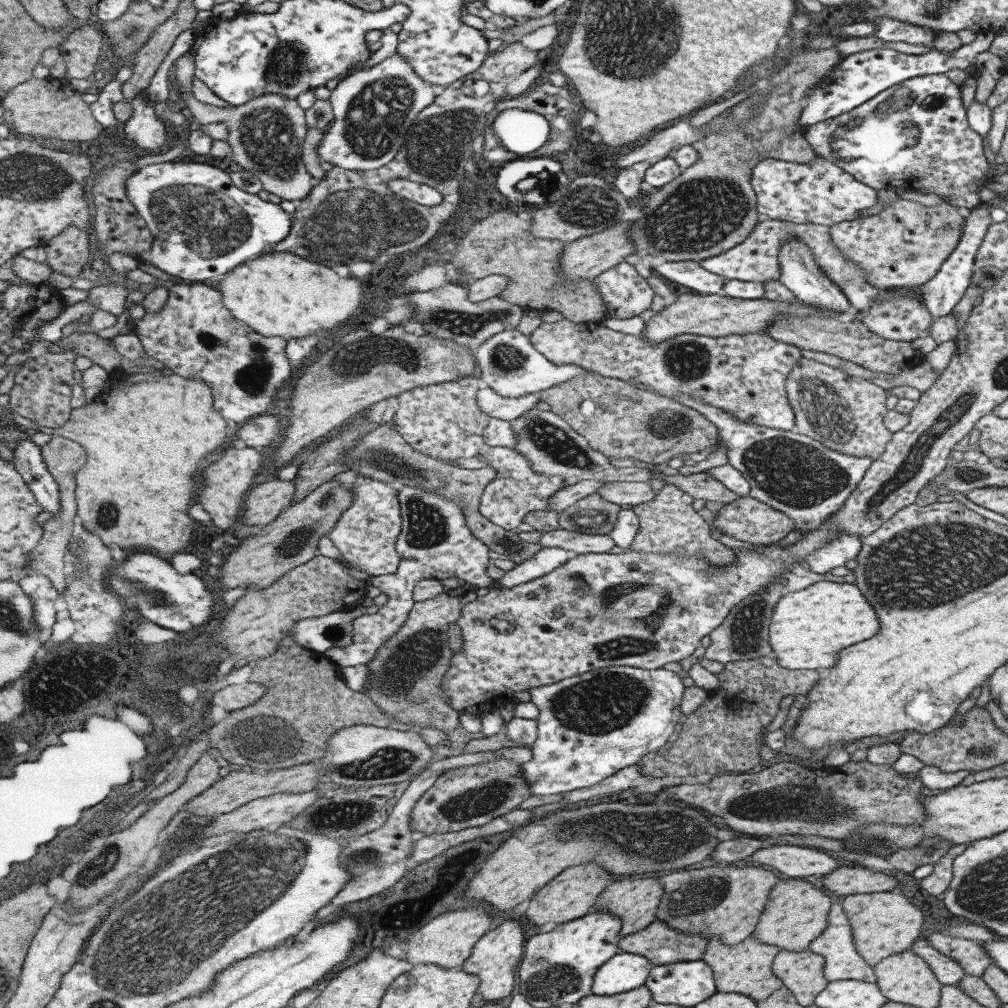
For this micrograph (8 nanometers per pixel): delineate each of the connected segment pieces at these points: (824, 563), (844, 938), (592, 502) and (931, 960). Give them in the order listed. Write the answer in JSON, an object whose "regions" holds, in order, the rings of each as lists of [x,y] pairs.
{"regions":[[[[841,533],[824,547],[812,550],[806,556],[806,562],[811,572],[826,574],[831,569],[843,566],[847,560],[853,560],[859,549],[858,536]]],[[[834,903],[827,911],[827,924],[824,926],[822,933],[816,936],[809,944],[808,950],[813,954],[820,954],[824,963],[822,973],[824,979],[829,983],[835,980],[860,980],[861,982],[875,982],[873,969],[858,955],[852,943],[851,927],[849,921],[845,918],[840,903]]],[[[597,492],[560,511],[559,524],[567,530],[607,535],[613,530],[619,512],[621,504],[609,502]]],[[[911,944],[909,949],[927,963],[934,977],[942,985],[953,985],[965,976],[963,969],[954,960],[943,956],[927,944]]]]}

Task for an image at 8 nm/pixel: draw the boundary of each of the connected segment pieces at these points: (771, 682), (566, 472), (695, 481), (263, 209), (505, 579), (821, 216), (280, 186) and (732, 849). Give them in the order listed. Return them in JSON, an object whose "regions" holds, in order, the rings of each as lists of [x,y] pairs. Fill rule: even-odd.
{"regions":[[[[773,656],[757,657],[737,662],[726,662],[723,670],[715,674],[718,685],[708,692],[703,703],[693,712],[683,718],[683,724],[678,739],[673,740],[663,754],[650,752],[638,762],[642,766],[642,774],[655,779],[663,776],[699,776],[699,774],[719,774],[719,772],[745,773],[756,764],[762,764],[768,752],[763,743],[766,734],[759,737],[759,731],[771,722],[779,709],[779,701],[783,696],[806,694],[820,677],[820,670],[795,669],[789,670],[779,666]]],[[[533,407],[523,416],[510,420],[511,428],[516,432],[516,447],[519,454],[524,454],[532,464],[533,470],[543,476],[561,476],[574,478],[578,481],[602,480],[603,478],[618,478],[622,474],[625,480],[631,482],[649,482],[651,474],[647,465],[645,468],[629,467],[618,469],[613,466],[610,458],[595,450],[587,438],[577,432],[571,423],[558,412],[545,411]]],[[[691,473],[689,475],[664,474],[662,476],[663,482],[678,486],[679,490],[690,494],[691,498],[701,498],[701,500],[713,500],[713,502],[723,502],[723,504],[734,501],[741,496],[727,490],[722,482],[713,478],[707,473]]],[[[171,161],[145,166],[128,179],[126,191],[140,215],[148,222],[155,244],[150,251],[141,253],[141,261],[150,262],[166,274],[189,281],[203,283],[218,279],[236,266],[242,265],[269,251],[290,237],[294,219],[281,205],[262,199],[258,193],[250,194],[233,184],[229,173],[197,162]]],[[[543,547],[533,558],[520,562],[519,566],[506,572],[499,580],[499,586],[515,588],[515,586],[527,584],[558,570],[577,555],[579,554],[572,550]]],[[[815,154],[813,160],[797,164],[782,159],[767,158],[753,166],[750,186],[756,196],[756,211],[769,218],[797,224],[815,224],[825,227],[857,218],[856,212],[876,202],[876,190],[857,182],[835,164]]],[[[189,53],[183,54],[175,61],[175,68],[173,78],[177,84],[180,101],[183,101],[185,105],[185,112],[199,125],[224,123],[229,127],[229,136],[226,138],[226,142],[232,147],[232,155],[237,165],[250,171],[261,180],[263,188],[282,196],[285,200],[300,202],[309,196],[311,190],[320,183],[320,180],[310,173],[305,167],[305,161],[303,161],[303,154],[305,154],[304,144],[310,128],[307,123],[306,111],[297,104],[297,100],[285,98],[281,94],[265,94],[265,96],[259,96],[253,102],[247,102],[242,106],[215,108],[205,104],[205,102],[199,102],[191,93],[192,76],[196,74],[196,58],[194,56],[190,57]]],[[[735,836],[730,840],[719,841],[715,850],[711,852],[710,860],[719,864],[734,864],[751,856],[755,850],[761,850],[763,846],[769,846],[765,842],[754,839],[751,836]]]]}

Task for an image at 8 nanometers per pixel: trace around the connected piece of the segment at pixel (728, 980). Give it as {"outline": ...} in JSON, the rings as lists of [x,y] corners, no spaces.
{"outline":[[[752,935],[731,946],[723,944],[714,936],[707,940],[706,949],[700,959],[713,971],[715,990],[723,993],[739,992],[759,1002],[782,987],[782,982],[771,970],[772,960],[779,951],[778,946],[761,944]]]}

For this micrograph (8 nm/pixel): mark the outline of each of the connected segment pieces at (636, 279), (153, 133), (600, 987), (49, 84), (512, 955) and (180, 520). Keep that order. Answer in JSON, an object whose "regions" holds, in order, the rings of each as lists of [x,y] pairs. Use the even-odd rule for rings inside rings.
{"regions":[[[[625,261],[600,274],[594,284],[606,304],[606,316],[633,318],[653,304],[653,288],[633,264]]],[[[141,96],[133,100],[133,108],[133,118],[124,124],[126,140],[136,143],[147,153],[167,146],[167,130],[155,114],[155,108]]],[[[621,951],[598,970],[592,994],[611,996],[638,989],[646,984],[654,962],[642,954]]],[[[32,77],[27,82],[9,90],[2,101],[3,109],[11,111],[11,126],[20,134],[37,138],[54,138],[69,142],[84,143],[95,140],[103,124],[99,124],[81,93],[69,86],[63,86],[60,78],[52,77],[39,80]]],[[[517,919],[503,921],[503,924],[494,927],[477,942],[473,954],[461,966],[462,970],[470,971],[481,979],[478,995],[487,1003],[495,1003],[501,998],[507,998],[515,990],[517,970],[522,964],[521,958],[526,953],[527,940],[523,930],[523,924]]],[[[162,371],[162,374],[168,375],[165,378],[160,378],[152,381],[141,381],[131,386],[123,386],[123,388],[106,389],[104,393],[99,396],[100,404],[92,404],[81,406],[81,408],[74,408],[70,419],[62,426],[54,431],[59,435],[73,439],[78,442],[86,452],[86,463],[78,470],[76,474],[77,488],[76,499],[78,502],[78,516],[79,523],[84,528],[89,528],[91,532],[95,532],[97,536],[103,538],[105,544],[119,544],[119,547],[127,548],[127,550],[149,550],[149,552],[155,552],[155,554],[163,556],[163,558],[171,558],[175,556],[177,552],[181,552],[191,536],[193,536],[193,528],[195,528],[195,520],[187,514],[189,506],[193,504],[195,500],[195,494],[197,492],[197,478],[199,472],[201,472],[201,458],[217,452],[225,440],[227,440],[227,419],[221,414],[214,405],[214,396],[212,395],[212,388],[203,381],[198,381],[192,378],[180,378],[170,375],[168,372]]]]}

